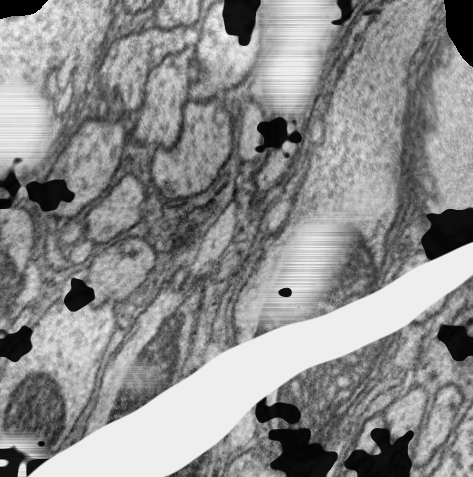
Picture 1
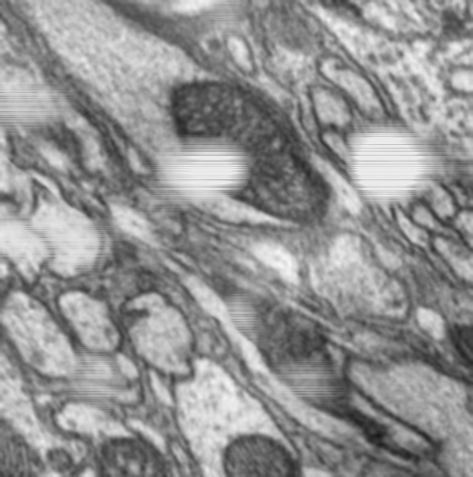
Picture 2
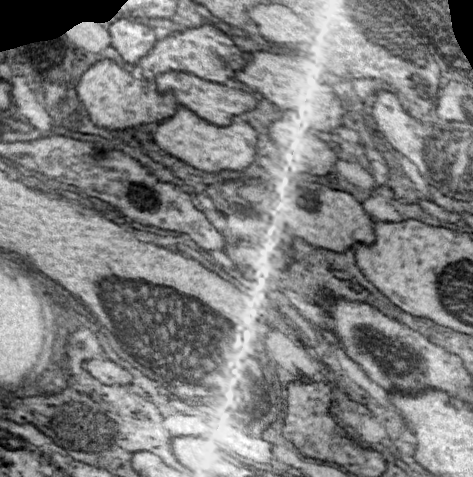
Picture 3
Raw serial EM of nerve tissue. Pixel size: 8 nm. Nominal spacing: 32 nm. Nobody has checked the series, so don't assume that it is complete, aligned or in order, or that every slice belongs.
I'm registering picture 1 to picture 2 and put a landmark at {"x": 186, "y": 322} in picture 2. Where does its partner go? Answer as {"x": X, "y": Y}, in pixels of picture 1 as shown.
{"x": 134, "y": 288}

